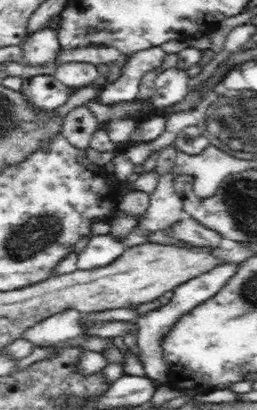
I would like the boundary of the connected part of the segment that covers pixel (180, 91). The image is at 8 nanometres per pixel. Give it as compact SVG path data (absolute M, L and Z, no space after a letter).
M165 70L156 78L156 93L149 99L156 108L166 108L182 100L189 92L189 77L186 70Z

